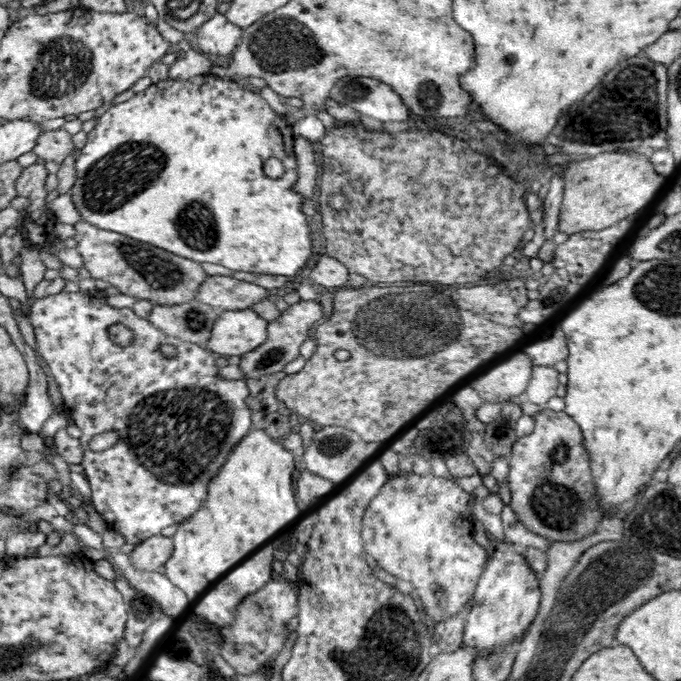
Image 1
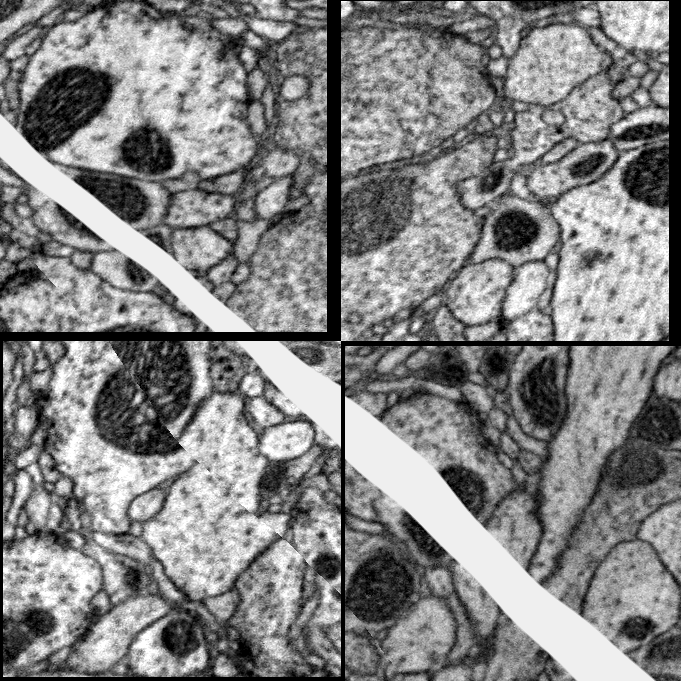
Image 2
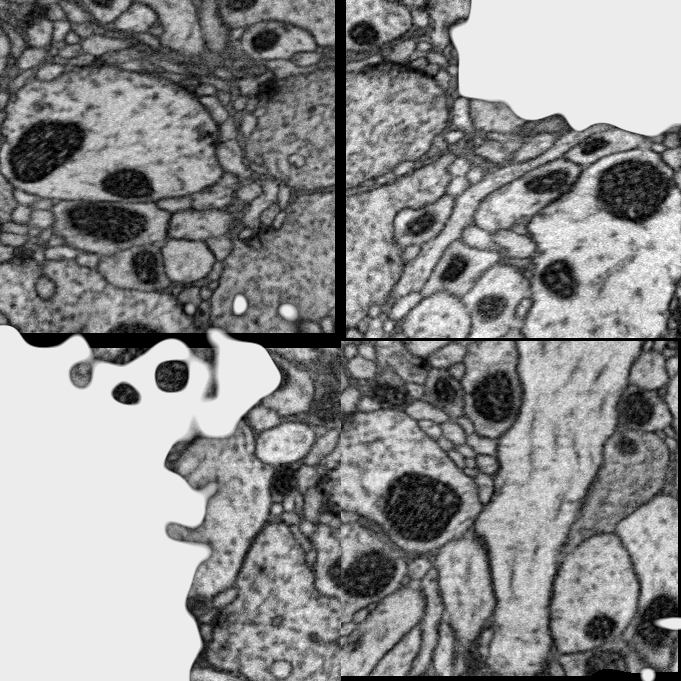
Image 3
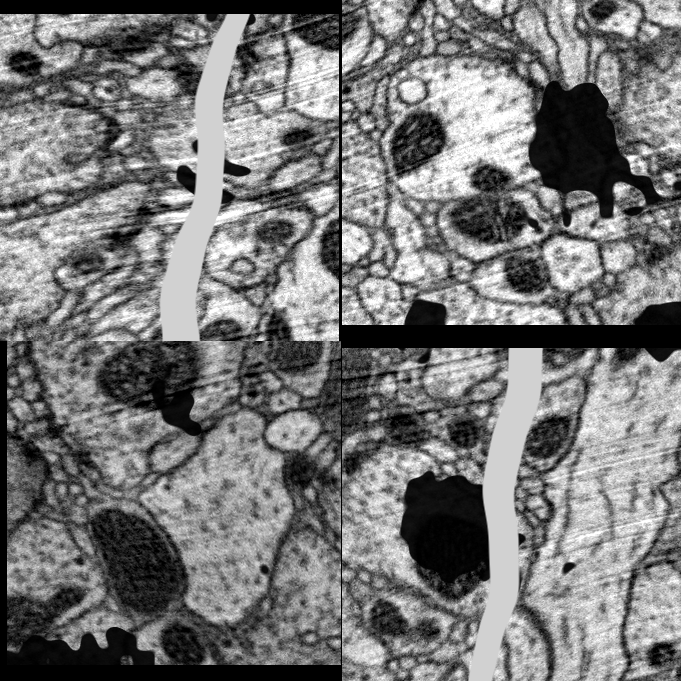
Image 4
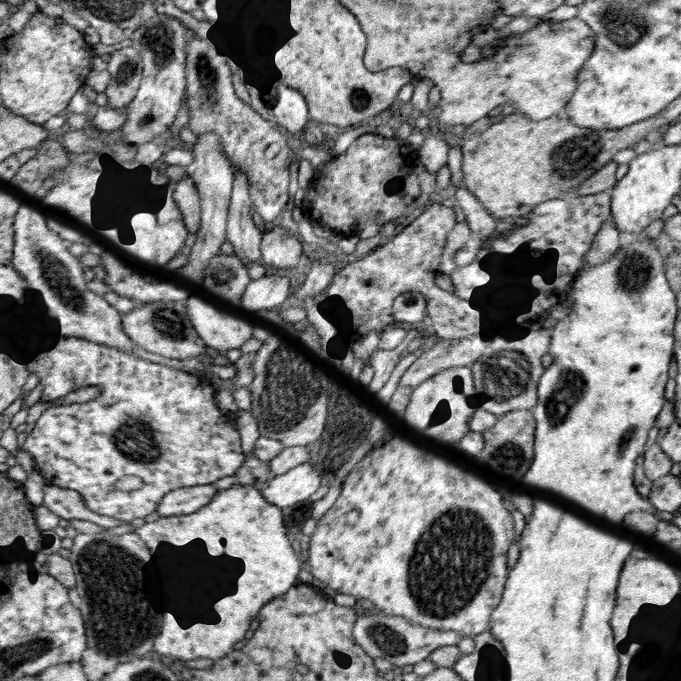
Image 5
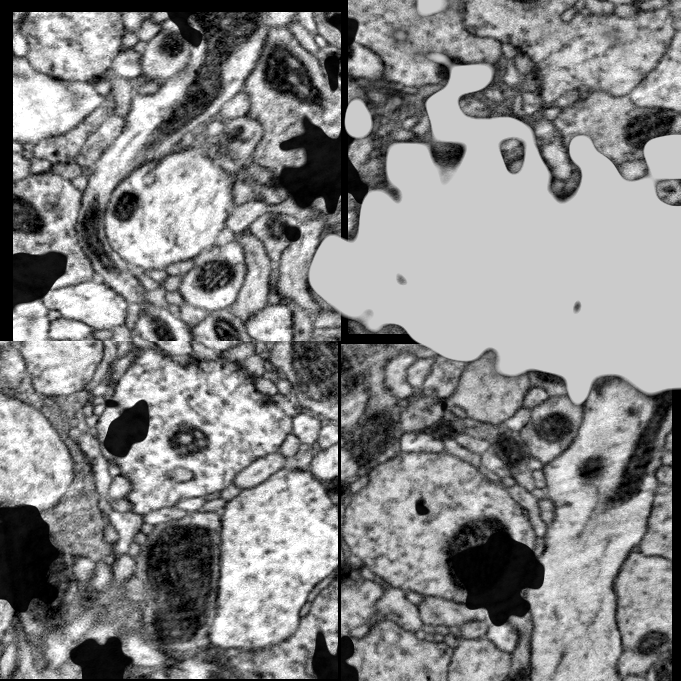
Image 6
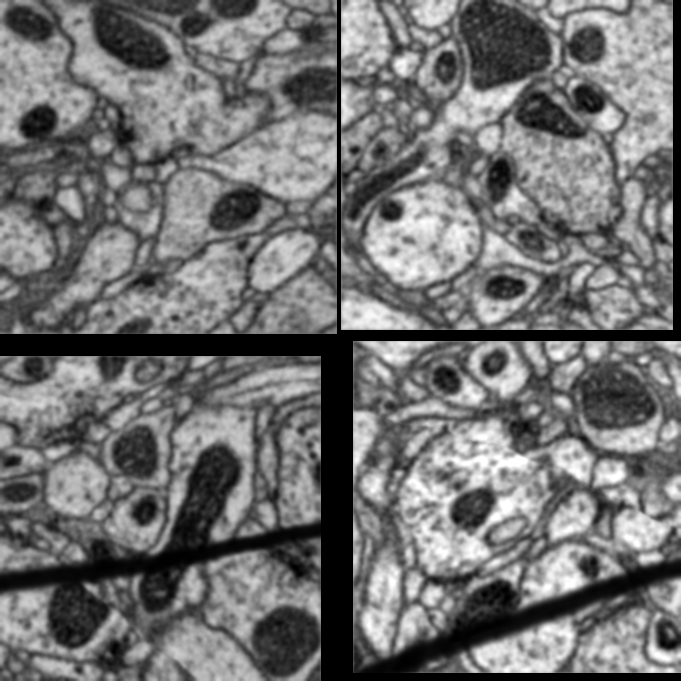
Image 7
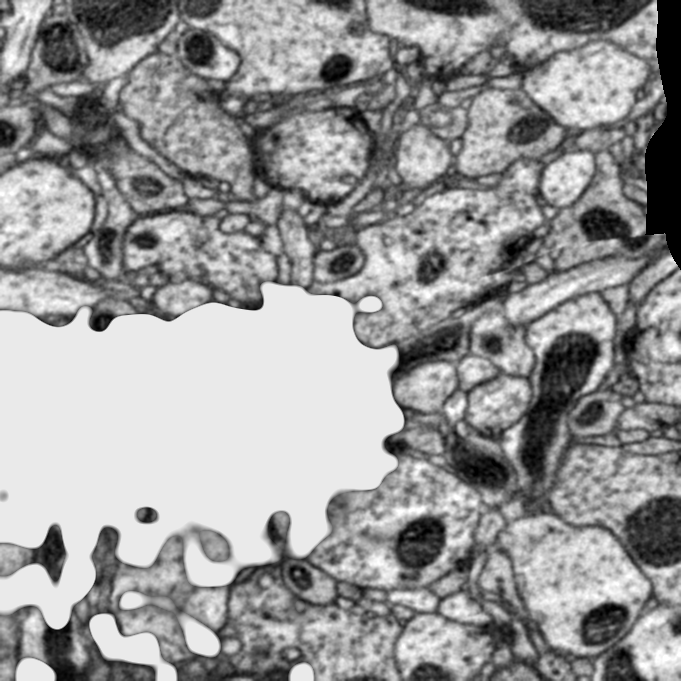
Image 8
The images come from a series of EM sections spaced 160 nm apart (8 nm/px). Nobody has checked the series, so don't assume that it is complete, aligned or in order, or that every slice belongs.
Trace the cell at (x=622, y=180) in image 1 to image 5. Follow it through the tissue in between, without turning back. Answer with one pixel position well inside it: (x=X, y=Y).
(x=515, y=164)

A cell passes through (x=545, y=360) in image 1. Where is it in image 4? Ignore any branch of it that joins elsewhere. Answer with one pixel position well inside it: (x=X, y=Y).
(x=136, y=314)

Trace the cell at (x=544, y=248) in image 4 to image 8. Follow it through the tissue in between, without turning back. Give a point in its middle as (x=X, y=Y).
(x=183, y=300)

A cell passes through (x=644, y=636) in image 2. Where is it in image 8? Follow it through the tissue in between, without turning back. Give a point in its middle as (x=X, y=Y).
(x=579, y=587)

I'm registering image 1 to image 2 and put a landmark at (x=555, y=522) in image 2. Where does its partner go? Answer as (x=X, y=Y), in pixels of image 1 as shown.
(x=538, y=628)

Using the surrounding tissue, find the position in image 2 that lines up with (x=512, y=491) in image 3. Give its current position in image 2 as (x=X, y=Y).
(x=544, y=493)

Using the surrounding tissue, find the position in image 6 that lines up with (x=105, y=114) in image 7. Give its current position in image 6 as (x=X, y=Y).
(x=514, y=64)

